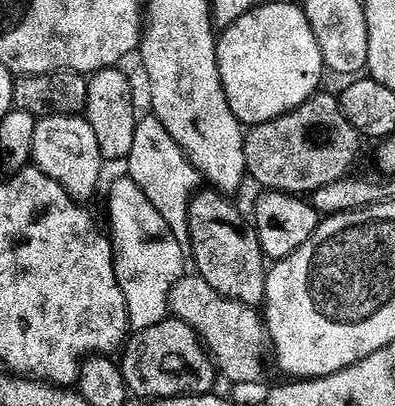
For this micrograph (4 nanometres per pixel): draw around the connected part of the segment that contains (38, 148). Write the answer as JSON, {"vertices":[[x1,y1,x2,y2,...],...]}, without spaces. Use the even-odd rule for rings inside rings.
{"vertices":[[80,115,39,118,34,131,32,161,35,168,50,175,50,179,54,179,70,196,77,199,95,195,96,188,100,185,100,176,106,168,106,162,98,147,98,138,94,136,91,120]]}

